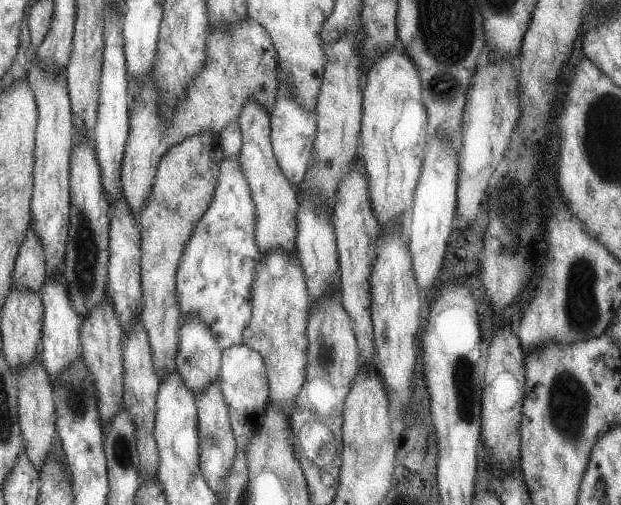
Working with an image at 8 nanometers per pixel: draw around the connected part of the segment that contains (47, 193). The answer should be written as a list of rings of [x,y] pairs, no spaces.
[[[34,58],[34,66],[25,78],[32,88],[36,100],[38,120],[35,126],[34,166],[32,168],[32,200],[29,210],[32,218],[32,230],[42,242],[44,258],[46,258],[45,275],[58,274],[63,270],[63,257],[68,229],[68,212],[70,192],[68,184],[68,158],[72,145],[72,114],[70,114],[70,98],[66,72],[50,72],[46,70],[38,58]]]

